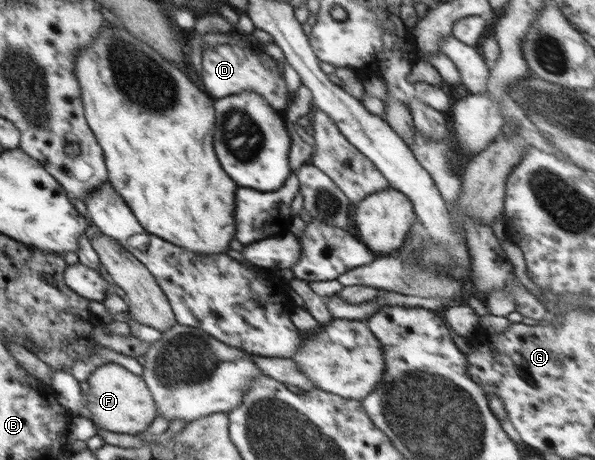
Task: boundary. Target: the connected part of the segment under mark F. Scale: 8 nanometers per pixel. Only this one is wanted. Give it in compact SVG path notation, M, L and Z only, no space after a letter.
M116 363L102 365L87 377L88 395L85 412L99 429L134 435L144 432L157 416L154 398L142 376L135 375Z

